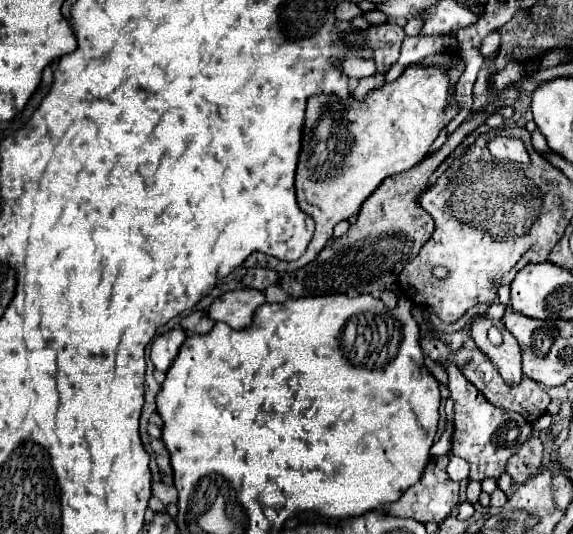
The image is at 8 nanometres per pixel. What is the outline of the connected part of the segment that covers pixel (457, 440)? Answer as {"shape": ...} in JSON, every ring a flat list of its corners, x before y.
{"shape":[[446,363,446,373,450,377,448,389,454,399,454,435,452,435,452,455,458,455,470,465,470,479,482,481,486,477,498,479,506,471,508,459,520,449,520,445,530,437,532,425,514,411,504,411,492,407,482,393,462,377,458,365]]}

